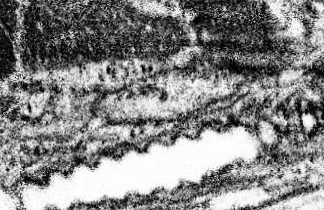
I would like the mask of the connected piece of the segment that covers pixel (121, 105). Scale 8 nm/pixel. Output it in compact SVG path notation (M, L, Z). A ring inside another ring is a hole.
M202 64L206 68L206 74L200 74L198 70L194 72L182 72L182 70L170 70L170 72L160 72L148 80L134 82L132 86L118 90L118 92L108 92L104 94L98 102L94 102L94 114L104 114L110 124L114 122L144 122L144 120L174 120L174 118L184 118L190 116L190 112L206 108L210 102L226 98L238 90L242 82L252 78L246 72L232 72L228 68L214 68L212 64Z

